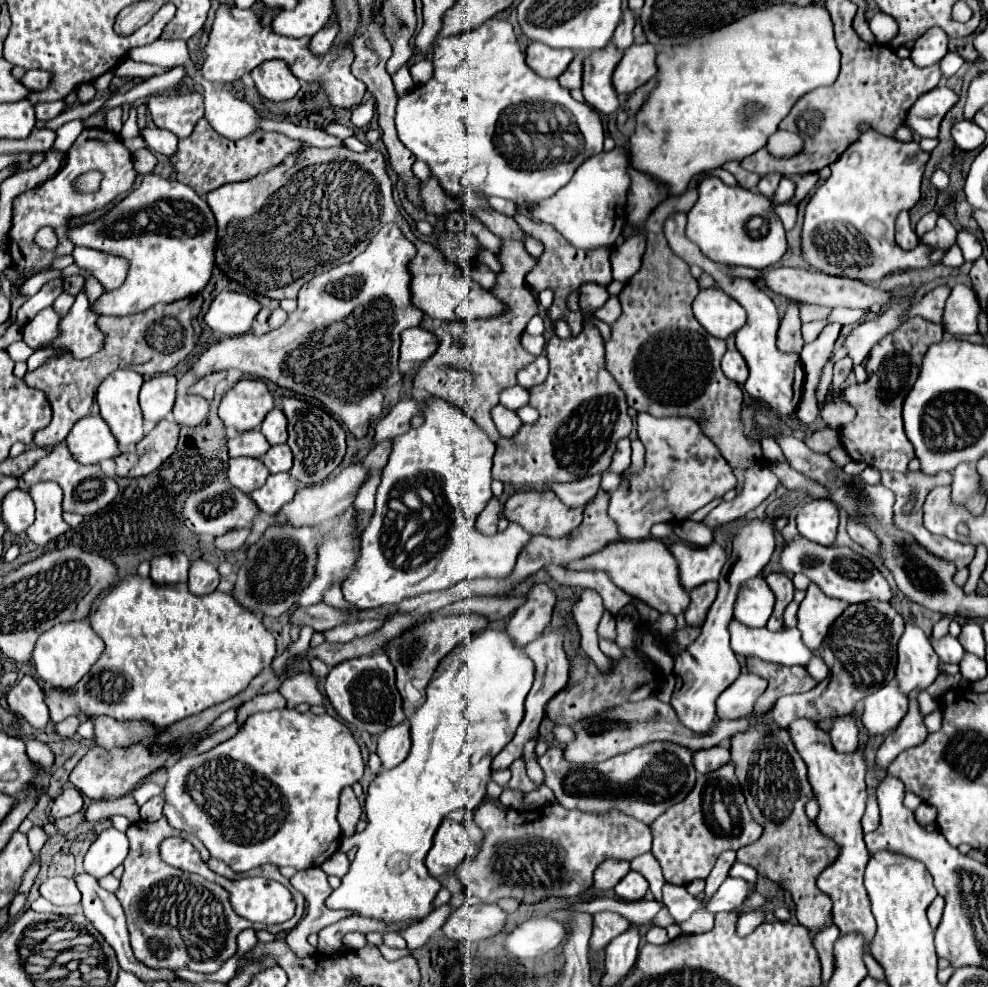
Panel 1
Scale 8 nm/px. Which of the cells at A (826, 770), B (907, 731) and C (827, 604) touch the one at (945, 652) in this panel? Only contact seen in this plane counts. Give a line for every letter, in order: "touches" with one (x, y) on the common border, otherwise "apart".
A: apart
B: apart
C: apart

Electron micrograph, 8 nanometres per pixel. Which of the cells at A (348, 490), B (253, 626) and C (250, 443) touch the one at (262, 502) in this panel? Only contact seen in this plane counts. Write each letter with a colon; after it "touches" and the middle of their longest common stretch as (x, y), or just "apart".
A: touches (290, 500)
B: apart
C: apart

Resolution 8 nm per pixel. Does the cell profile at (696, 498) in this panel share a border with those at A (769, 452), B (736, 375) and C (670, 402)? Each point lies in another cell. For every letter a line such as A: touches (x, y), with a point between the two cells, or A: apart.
A: apart
B: apart
C: touches (701, 430)

